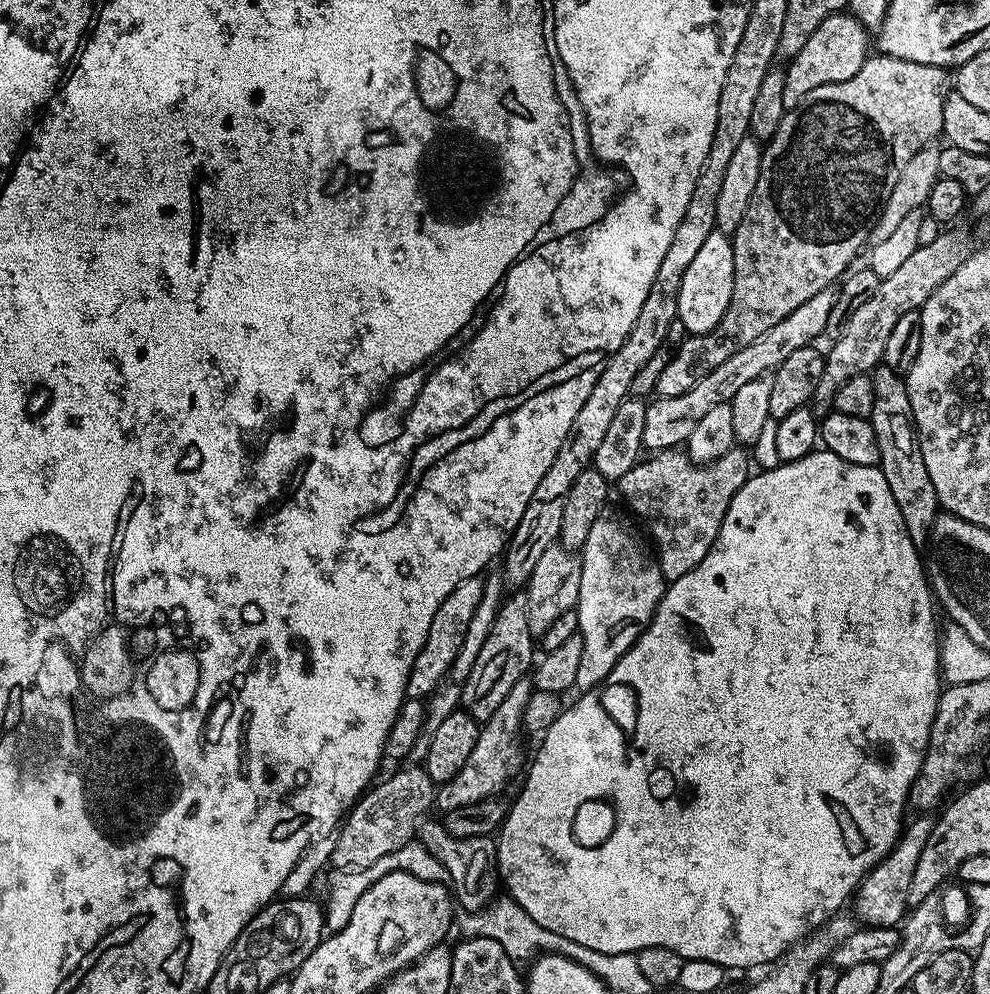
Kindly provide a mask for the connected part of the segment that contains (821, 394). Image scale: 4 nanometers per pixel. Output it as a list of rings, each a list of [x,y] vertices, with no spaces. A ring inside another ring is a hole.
[[[960,227],[942,230],[934,242],[914,250],[914,254],[906,258],[906,263],[899,270],[894,270],[894,274],[883,277],[873,296],[863,306],[858,306],[858,310],[854,310],[850,322],[846,322],[846,330],[842,330],[837,340],[831,341],[832,349],[827,349],[824,373],[814,397],[817,413],[824,414],[829,411],[834,394],[838,386],[842,386],[842,382],[852,376],[871,373],[872,369],[883,361],[886,342],[890,339],[890,333],[893,332],[898,318],[902,318],[902,314],[907,312],[919,312],[930,294],[934,294],[934,290],[938,290],[938,286],[942,286],[942,282],[946,282],[946,278],[950,278],[950,274],[954,274],[954,270],[958,270],[958,266],[962,266],[962,262],[972,256],[972,236]]]

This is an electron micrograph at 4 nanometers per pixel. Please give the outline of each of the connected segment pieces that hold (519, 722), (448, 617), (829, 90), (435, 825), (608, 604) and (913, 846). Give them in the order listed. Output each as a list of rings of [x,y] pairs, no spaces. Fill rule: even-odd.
[[[531,679],[520,680],[514,690],[510,690],[510,694],[502,698],[502,706],[498,706],[498,710],[494,710],[494,714],[490,714],[490,718],[483,721],[478,742],[474,742],[474,750],[470,753],[466,766],[462,766],[462,770],[458,770],[458,774],[454,774],[450,782],[439,785],[434,801],[437,809],[461,808],[479,800],[486,800],[489,796],[497,795],[503,784],[508,784],[515,778],[520,763],[521,768],[525,763],[524,752],[520,749],[520,736],[522,737],[524,727],[524,711],[533,691],[534,684]]]
[[[471,576],[458,586],[438,606],[438,614],[434,614],[434,622],[430,622],[430,634],[426,634],[424,648],[418,654],[414,666],[408,675],[407,695],[412,698],[427,698],[438,686],[442,674],[450,670],[458,650],[462,646],[462,638],[466,636],[466,626],[470,624],[470,618],[474,618],[474,610],[478,608],[478,602],[482,602],[484,593],[484,580],[480,576]]]
[[[872,54],[854,78],[818,86],[806,94],[803,102],[785,111],[778,130],[763,145],[762,170],[750,206],[746,206],[746,215],[731,233],[734,290],[730,294],[730,306],[726,306],[726,314],[722,314],[714,330],[701,336],[683,337],[680,349],[670,355],[658,377],[654,391],[657,397],[686,394],[686,390],[698,386],[710,370],[718,370],[726,358],[738,354],[742,346],[750,346],[750,342],[766,334],[766,330],[778,326],[786,314],[794,314],[794,310],[798,310],[802,302],[810,302],[814,294],[829,291],[857,263],[856,255],[865,251],[872,227],[890,198],[890,190],[894,190],[898,182],[898,174],[902,174],[906,162],[910,162],[918,150],[929,147],[935,141],[932,139],[941,135],[942,106],[946,106],[949,91],[950,76],[945,69]]]
[[[425,819],[421,823],[418,829],[419,843],[423,844],[431,856],[438,858],[438,862],[442,862],[444,876],[452,879],[455,903],[459,907],[461,904],[465,913],[480,911],[492,903],[498,892],[495,839],[492,836],[454,838],[454,834],[450,834],[450,830],[446,830],[446,826],[439,819],[432,819]]]
[[[605,514],[594,522],[579,553],[582,566],[582,586],[578,586],[578,602],[574,611],[578,614],[578,635],[582,638],[583,671],[607,674],[614,665],[636,645],[636,640],[648,629],[648,623],[654,618],[656,607],[664,597],[666,581],[655,555],[644,549],[644,544],[611,514]]]
[[[928,814],[917,815],[917,820],[909,819],[889,852],[876,862],[860,881],[860,887],[854,893],[854,916],[861,925],[869,928],[886,926],[897,927],[905,919],[910,905],[910,882],[914,879],[914,870],[918,866],[918,858],[922,858],[922,850],[926,850],[926,842],[930,842],[930,834],[936,825],[935,819]]]

